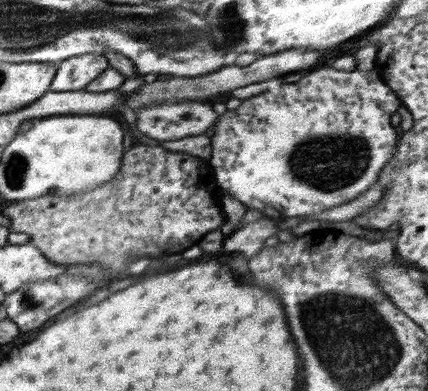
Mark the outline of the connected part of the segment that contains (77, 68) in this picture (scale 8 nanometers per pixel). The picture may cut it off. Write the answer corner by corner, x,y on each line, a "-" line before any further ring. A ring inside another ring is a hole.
97,52
67,58
60,61
51,90
65,92
85,89
107,67
109,67
107,57

